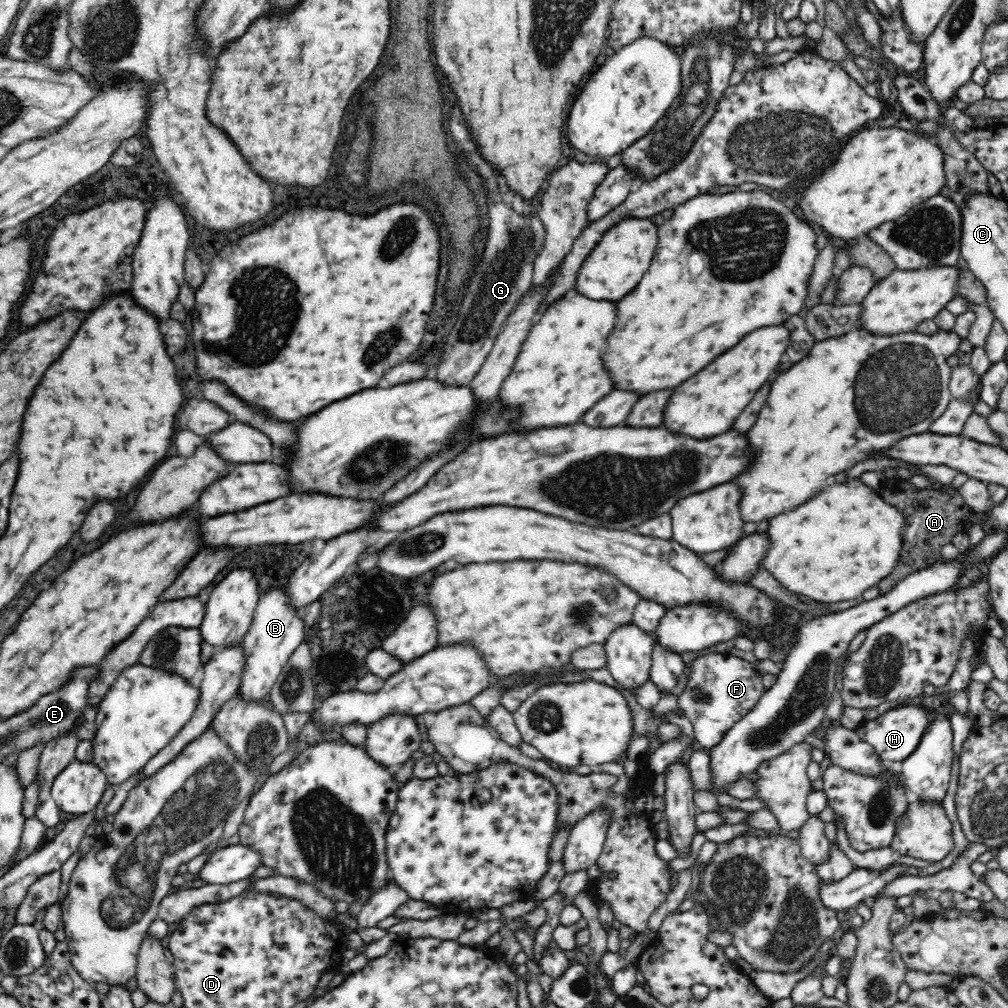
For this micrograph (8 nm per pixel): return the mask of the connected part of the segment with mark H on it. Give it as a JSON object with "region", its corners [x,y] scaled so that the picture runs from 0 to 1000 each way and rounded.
{"region":[[[913,696],[910,700],[895,699],[877,706],[875,710],[868,714],[855,718],[849,725],[855,733],[865,739],[873,754],[895,756],[911,742],[915,731],[917,731],[919,724],[921,724],[921,720],[931,712],[931,708],[928,704],[917,702]]]}

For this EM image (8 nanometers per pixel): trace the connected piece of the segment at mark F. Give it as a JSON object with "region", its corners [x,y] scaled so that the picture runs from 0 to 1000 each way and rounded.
{"region":[[[721,649],[694,650],[684,661],[687,669],[685,669],[681,685],[674,689],[675,698],[673,701],[679,705],[679,709],[688,720],[688,729],[692,738],[705,743],[719,731],[720,726],[724,725],[730,716],[734,716],[740,708],[744,707],[744,704],[748,703],[748,700],[752,699],[754,692],[759,688],[759,684],[754,669],[750,669],[746,659],[736,653],[730,653],[730,651]]]}

